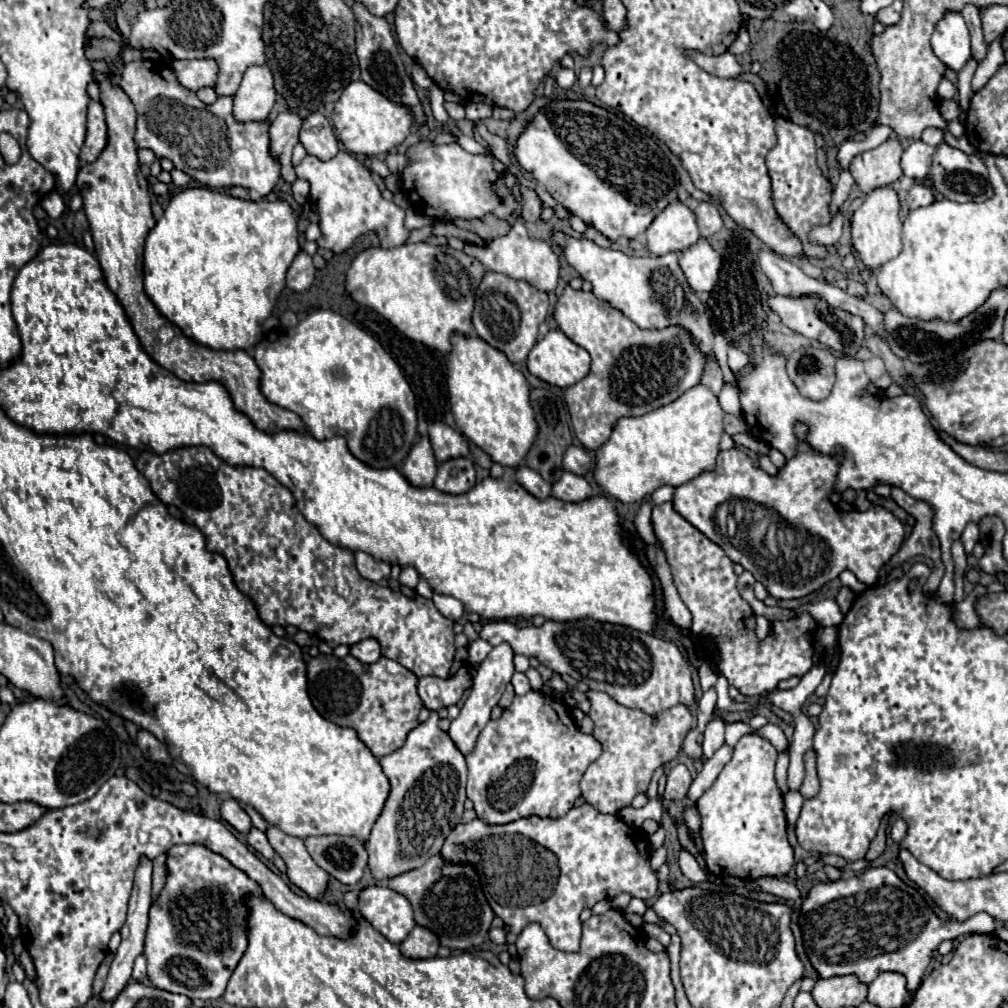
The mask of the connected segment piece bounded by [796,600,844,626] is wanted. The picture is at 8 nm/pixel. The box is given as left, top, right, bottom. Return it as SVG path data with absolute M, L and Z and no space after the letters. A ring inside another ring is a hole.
M822 600L822 602L814 602L814 604L808 604L808 606L802 606L800 610L796 612L804 612L808 610L820 626L834 626L834 624L840 624L842 622L842 612L838 608L838 604L834 600Z

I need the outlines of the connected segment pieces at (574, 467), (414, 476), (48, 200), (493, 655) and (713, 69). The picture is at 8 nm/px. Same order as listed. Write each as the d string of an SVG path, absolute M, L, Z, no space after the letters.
M568 446L568 450L564 452L564 470L582 476L592 470L592 458L586 454L584 448Z
M422 436L410 450L404 466L402 466L402 474L414 484L414 486L432 486L434 476L436 476L436 468L438 462L434 458L432 446L428 436Z
M56 190L47 194L43 198L41 205L47 215L53 219L59 218L66 208L62 195Z
M502 642L498 646L492 648L492 652L484 658L484 662L478 666L478 672L474 676L474 686L472 686L472 692L468 696L468 700L464 702L462 710L460 710L460 716L456 720L452 720L452 726L448 730L450 738L454 740L454 744L462 750L462 754L468 754L474 744L476 744L476 738L478 734L482 732L484 724L490 720L490 710L498 704L506 684L510 682L514 674L514 652L512 652L512 646Z
M684 50L684 54L694 60L700 68L704 68L706 72L720 76L720 78L734 78L738 74L742 74L742 66L736 62L736 58L730 52L724 52L720 56L704 56L696 50Z

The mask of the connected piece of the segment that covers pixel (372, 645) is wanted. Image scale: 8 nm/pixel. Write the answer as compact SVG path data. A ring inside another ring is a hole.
M366 638L366 640L360 640L358 644L354 644L350 654L354 658L358 658L360 662L364 662L364 664L372 664L372 662L376 662L382 656L378 640L372 640L372 638Z

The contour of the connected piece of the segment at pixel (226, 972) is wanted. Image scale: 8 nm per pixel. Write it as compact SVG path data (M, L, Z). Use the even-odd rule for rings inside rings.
M178 844L176 848L170 848L166 854L166 884L150 908L144 944L152 986L184 994L192 1000L220 998L236 964L240 962L240 956L244 956L244 948L248 946L248 906L244 904L244 896L248 896L248 892L252 892L252 896L262 896L262 888L254 880L210 848L204 848L202 844Z

